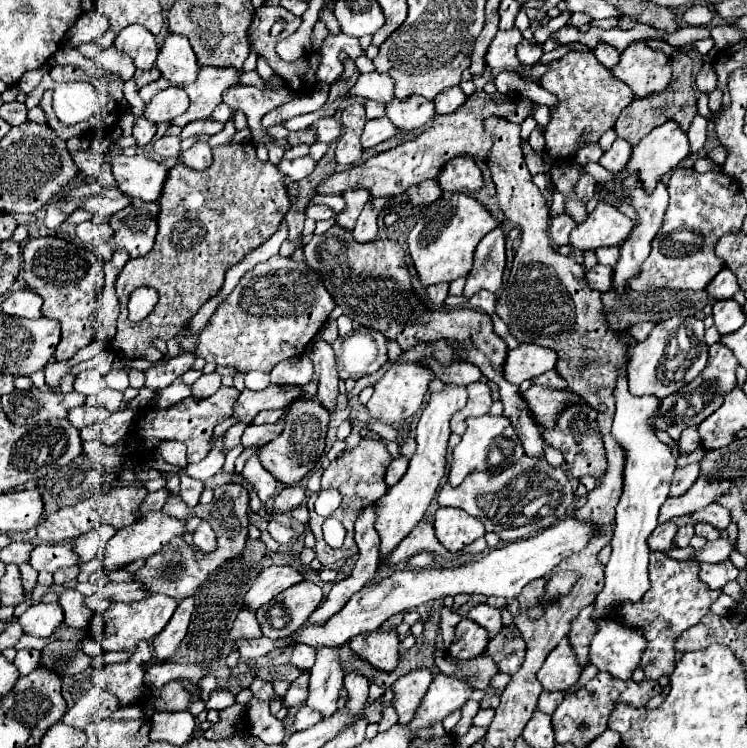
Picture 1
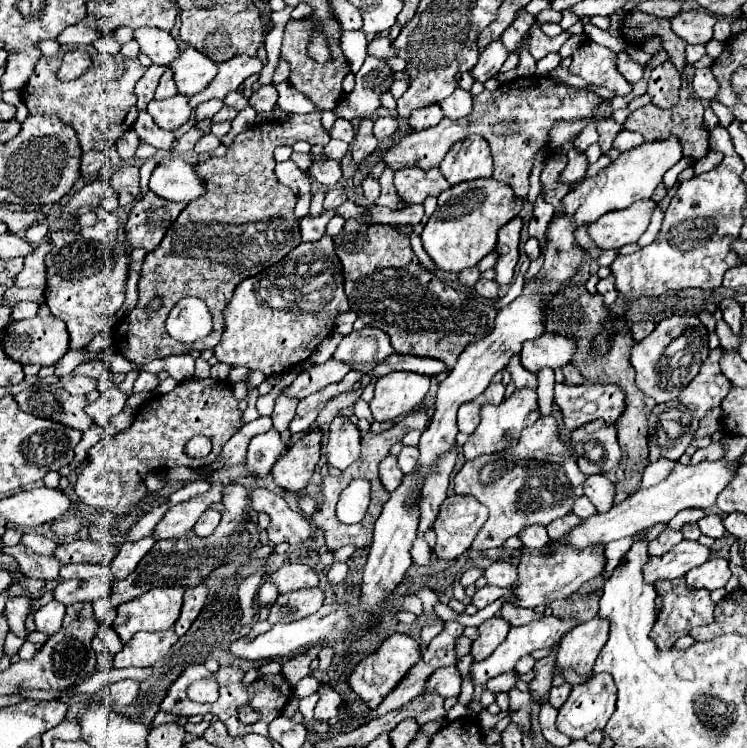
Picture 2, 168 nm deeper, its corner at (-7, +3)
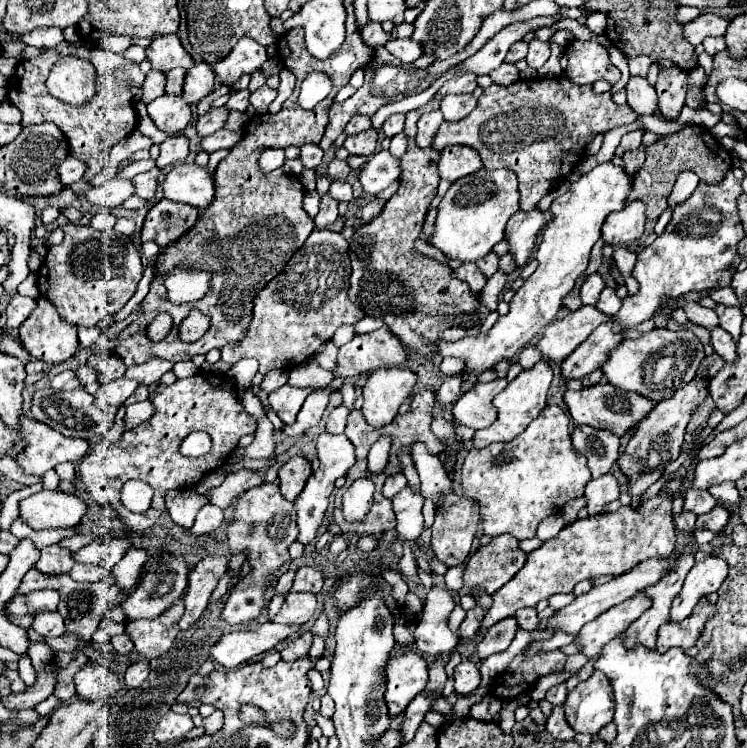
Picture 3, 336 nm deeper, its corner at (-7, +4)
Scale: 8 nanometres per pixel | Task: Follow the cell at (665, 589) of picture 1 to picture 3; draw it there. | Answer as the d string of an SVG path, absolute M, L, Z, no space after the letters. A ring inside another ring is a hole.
M706 596L700 598L700 602L694 606L692 614L686 620L666 622L664 626L660 626L656 650L666 652L668 648L674 648L674 646L682 650L692 648L700 636L700 630L704 628L706 618L712 618L714 612L716 612L716 606Z

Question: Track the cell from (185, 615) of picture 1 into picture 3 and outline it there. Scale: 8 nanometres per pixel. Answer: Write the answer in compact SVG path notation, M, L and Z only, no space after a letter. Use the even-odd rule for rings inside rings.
M206 556L196 564L196 568L188 578L188 594L184 598L186 610L180 620L180 630L188 630L202 616L220 576L226 570L228 570L228 560L220 556Z

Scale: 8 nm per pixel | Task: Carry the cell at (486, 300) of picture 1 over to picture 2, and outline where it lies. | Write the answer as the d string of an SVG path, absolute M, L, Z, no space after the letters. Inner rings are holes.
M480 279L474 287L476 287L476 291L478 291L480 297L486 297L486 299L498 297L498 283L496 281L484 281L484 279Z

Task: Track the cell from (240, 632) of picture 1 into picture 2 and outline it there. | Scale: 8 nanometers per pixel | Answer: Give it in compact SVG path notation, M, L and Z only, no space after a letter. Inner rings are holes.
M262 583L258 589L258 605L268 605L270 601L274 601L280 595L276 583Z

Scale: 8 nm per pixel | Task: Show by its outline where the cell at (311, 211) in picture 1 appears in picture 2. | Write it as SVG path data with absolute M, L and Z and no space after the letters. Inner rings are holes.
M332 189L326 193L326 201L324 201L324 209L332 209L338 207L340 203L346 201L346 193L342 189Z

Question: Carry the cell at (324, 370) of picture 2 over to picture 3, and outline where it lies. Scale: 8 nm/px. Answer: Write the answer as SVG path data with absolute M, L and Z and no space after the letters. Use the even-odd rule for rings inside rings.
M386 326L370 334L358 334L338 350L338 366L334 378L360 376L368 370L392 368L406 362L408 348L400 346Z

